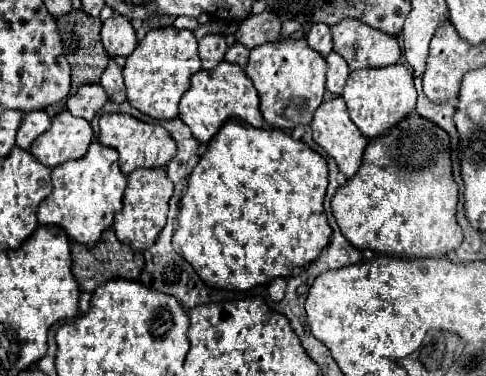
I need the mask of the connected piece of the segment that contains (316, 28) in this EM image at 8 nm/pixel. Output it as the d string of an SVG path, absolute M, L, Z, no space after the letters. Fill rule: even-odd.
M313 24L311 30L305 36L307 44L319 52L321 56L327 56L333 50L333 42L331 42L331 30L327 24Z

